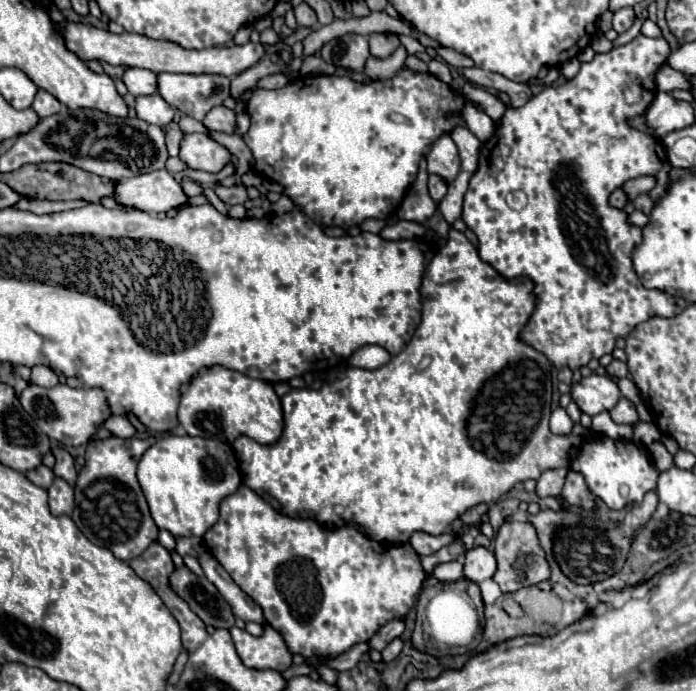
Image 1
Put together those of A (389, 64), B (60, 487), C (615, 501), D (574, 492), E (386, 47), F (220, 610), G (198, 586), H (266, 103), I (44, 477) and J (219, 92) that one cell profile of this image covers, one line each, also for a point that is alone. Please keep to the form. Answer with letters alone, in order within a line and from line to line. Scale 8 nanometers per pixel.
A
B
C
D
E
F G
H
I
J

